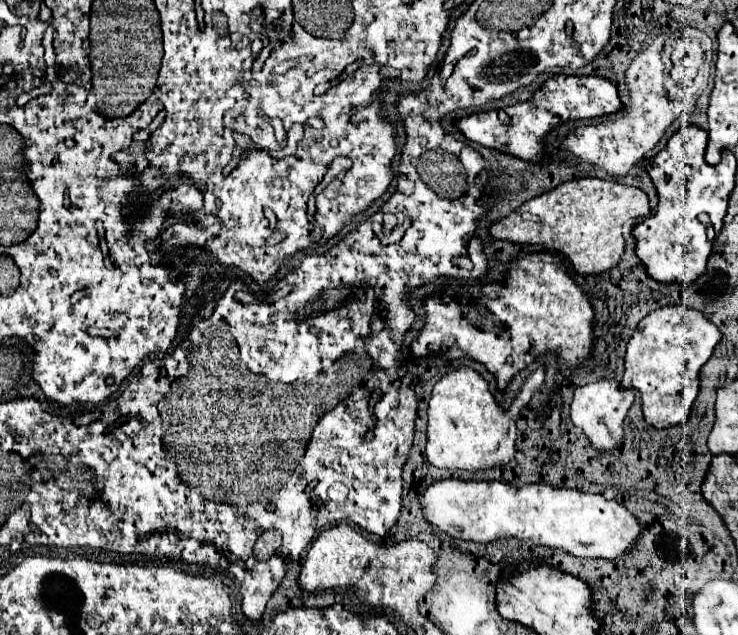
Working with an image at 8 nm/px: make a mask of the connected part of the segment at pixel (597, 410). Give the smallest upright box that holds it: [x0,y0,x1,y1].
[570,380,634,454]

